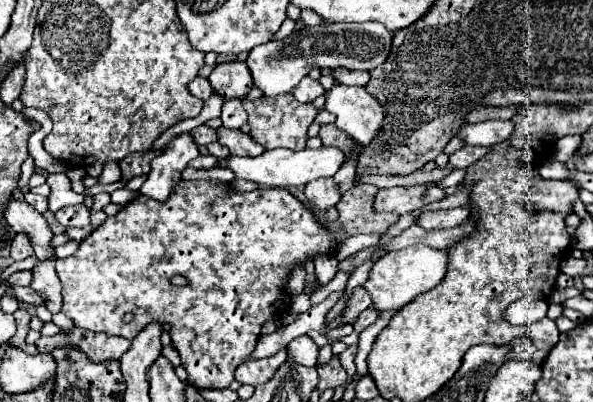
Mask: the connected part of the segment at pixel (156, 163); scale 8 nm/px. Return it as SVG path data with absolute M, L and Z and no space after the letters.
M182 133L180 137L172 139L164 155L152 161L152 171L140 187L140 193L160 203L166 203L170 193L182 181L182 171L188 167L190 159L199 155L200 151L188 133Z

